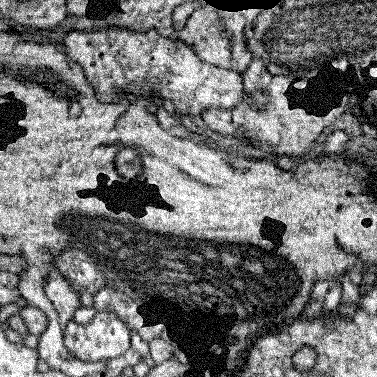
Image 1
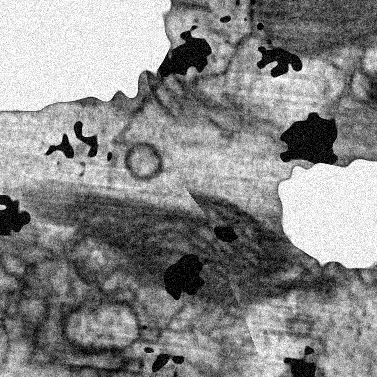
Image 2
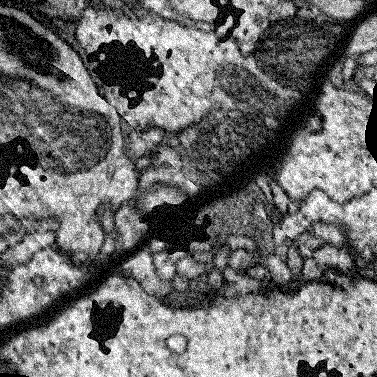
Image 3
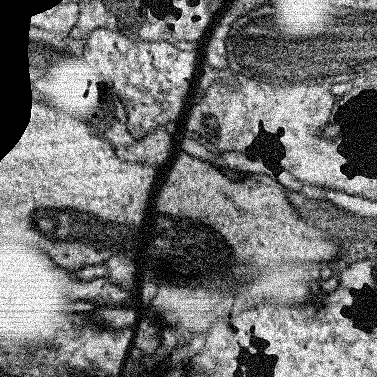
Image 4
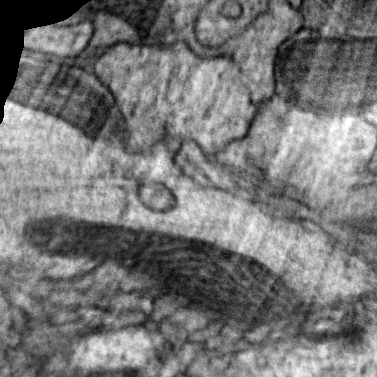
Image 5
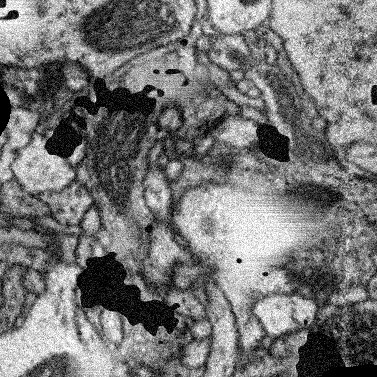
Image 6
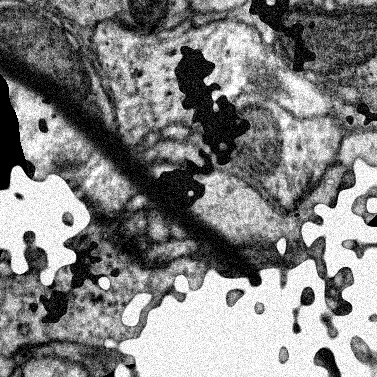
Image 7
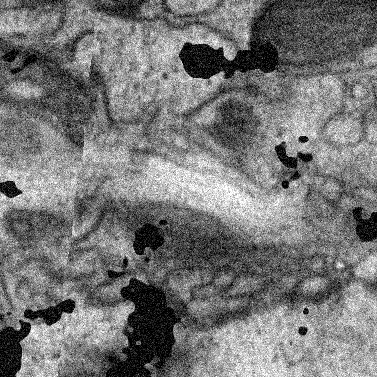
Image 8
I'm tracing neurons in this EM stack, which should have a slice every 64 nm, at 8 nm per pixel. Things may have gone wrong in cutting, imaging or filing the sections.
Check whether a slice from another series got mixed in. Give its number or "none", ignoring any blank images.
6

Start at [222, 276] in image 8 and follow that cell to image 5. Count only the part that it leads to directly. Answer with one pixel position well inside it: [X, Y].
[231, 335]

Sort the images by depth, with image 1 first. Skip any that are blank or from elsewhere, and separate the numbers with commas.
1, 2, 5, 4, 8, 7, 3

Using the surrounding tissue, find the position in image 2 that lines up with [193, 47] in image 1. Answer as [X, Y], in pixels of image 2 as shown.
[195, 12]

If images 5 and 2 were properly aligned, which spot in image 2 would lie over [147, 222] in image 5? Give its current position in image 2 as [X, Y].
[133, 192]

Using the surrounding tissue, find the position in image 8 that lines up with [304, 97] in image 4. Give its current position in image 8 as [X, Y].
[319, 88]

